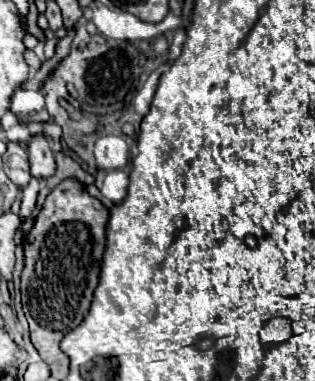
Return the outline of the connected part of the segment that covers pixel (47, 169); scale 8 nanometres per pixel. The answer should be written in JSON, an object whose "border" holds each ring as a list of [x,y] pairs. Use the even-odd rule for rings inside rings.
{"border":[[[42,134],[32,136],[32,140],[28,142],[28,154],[30,154],[30,174],[32,176],[48,178],[54,174],[56,170],[54,154],[50,150],[48,140]]]}

